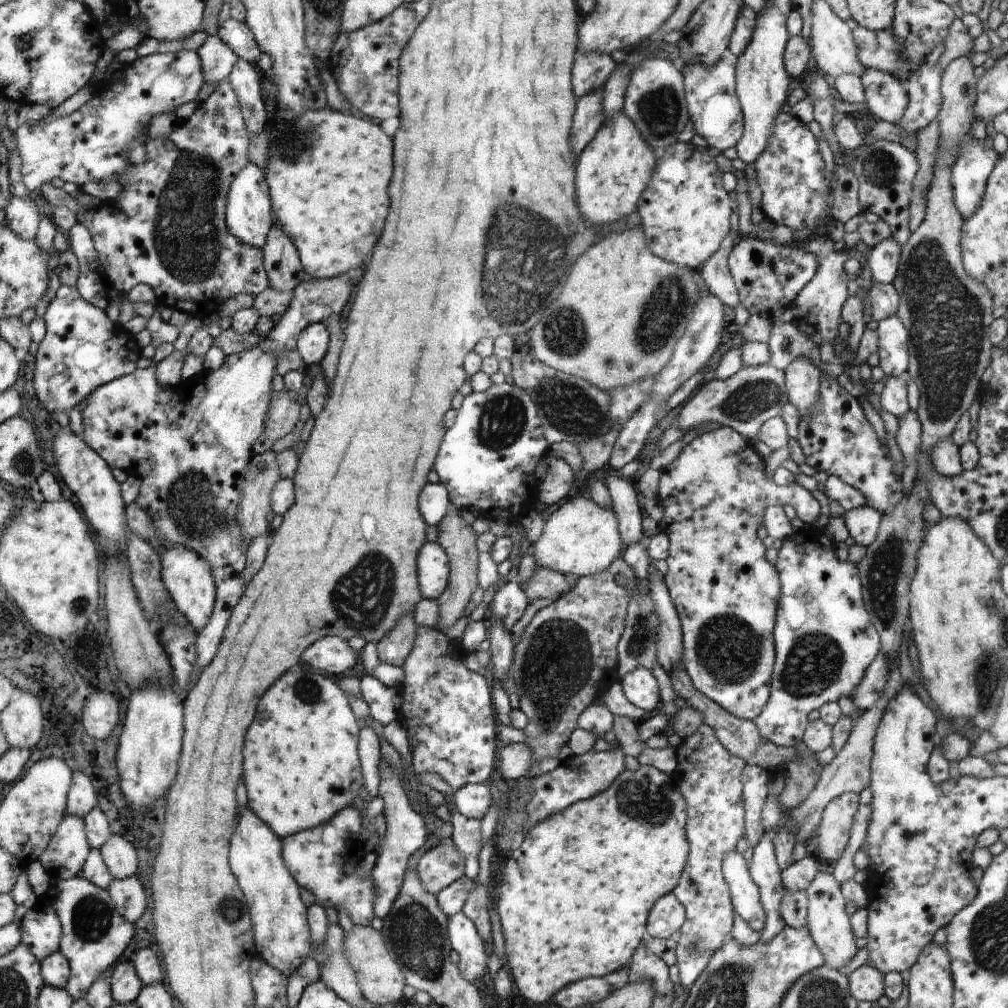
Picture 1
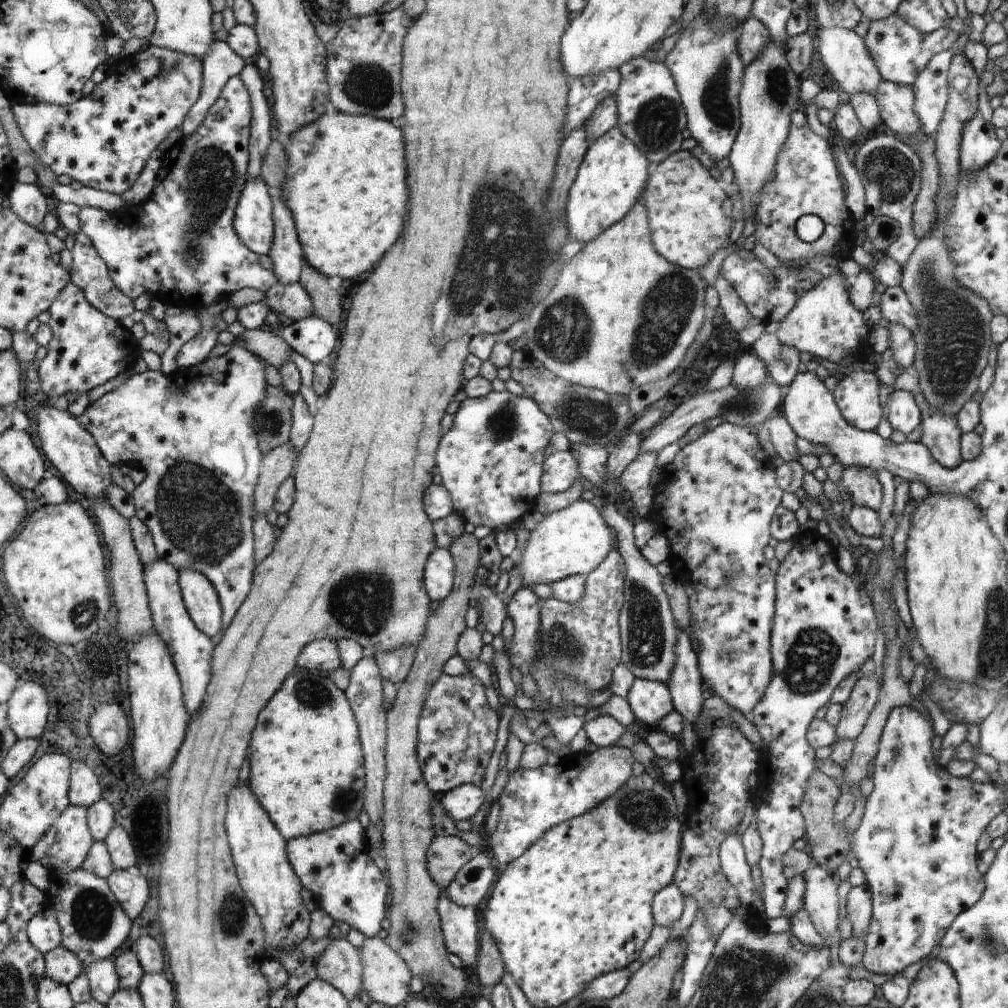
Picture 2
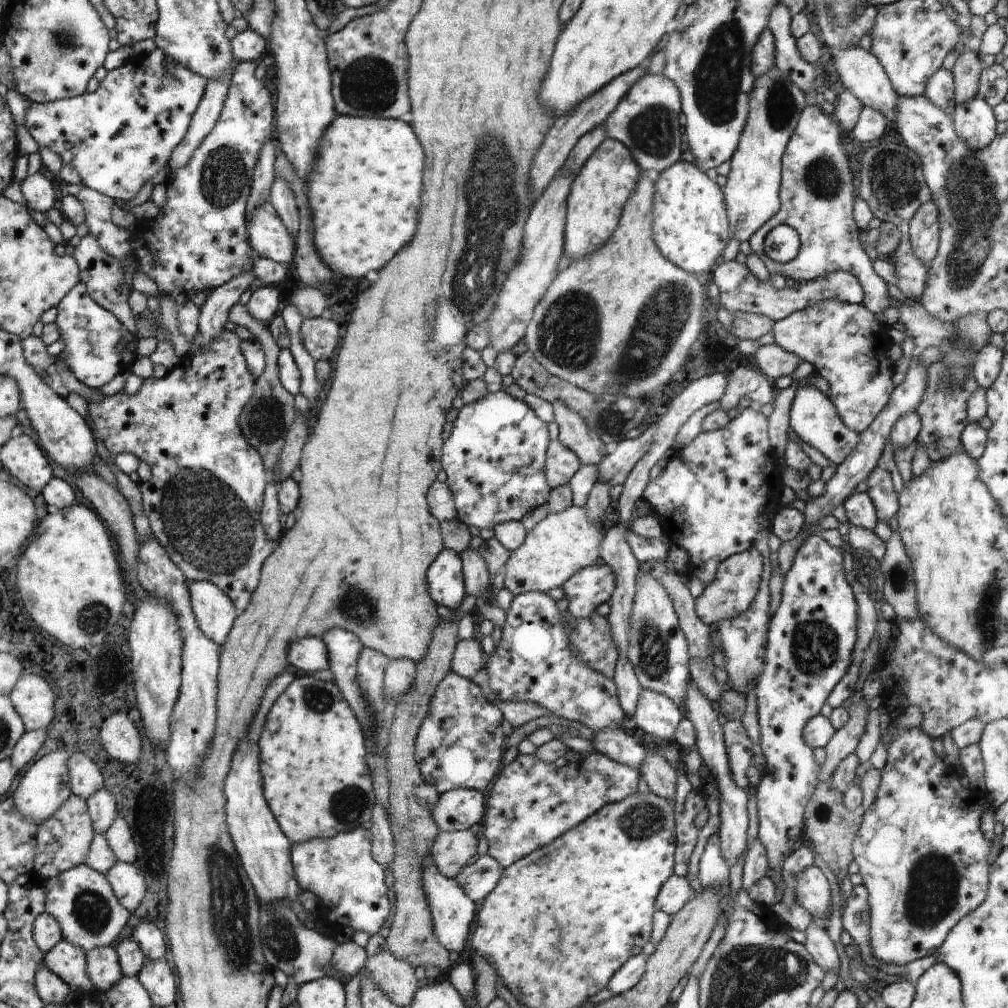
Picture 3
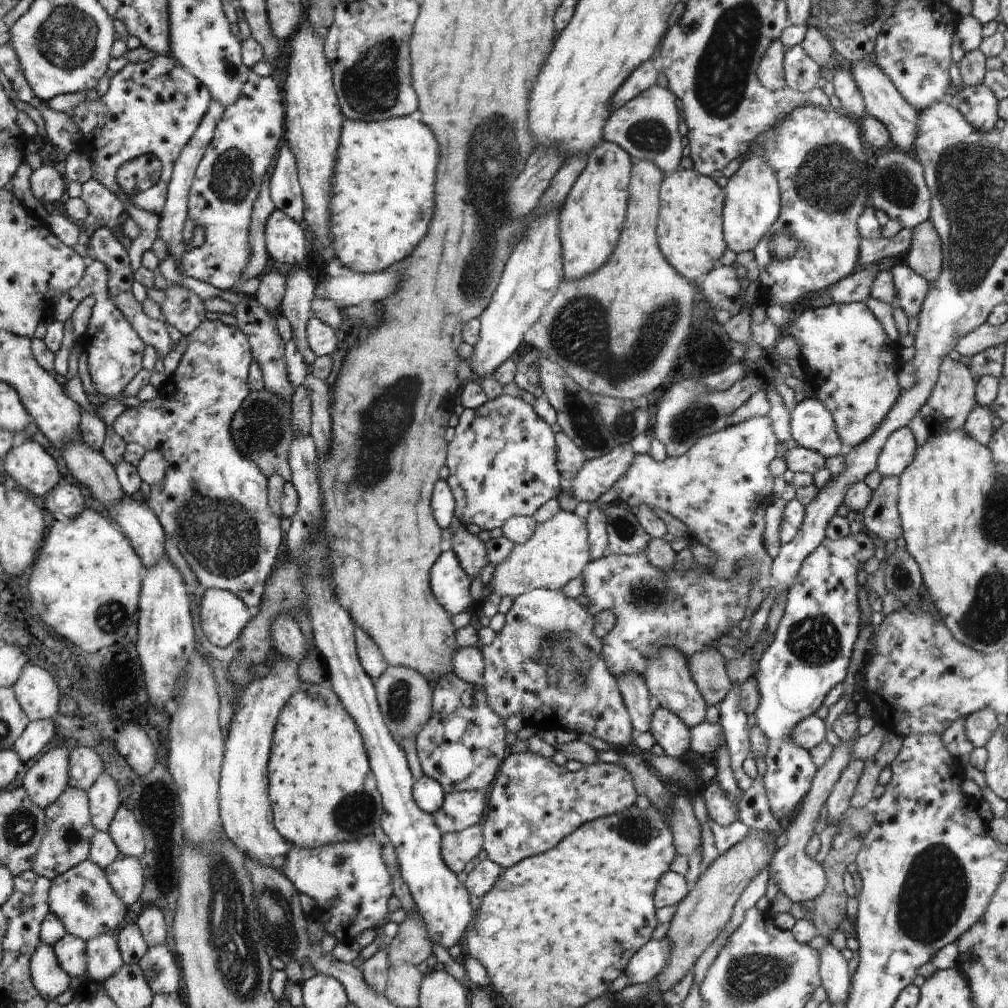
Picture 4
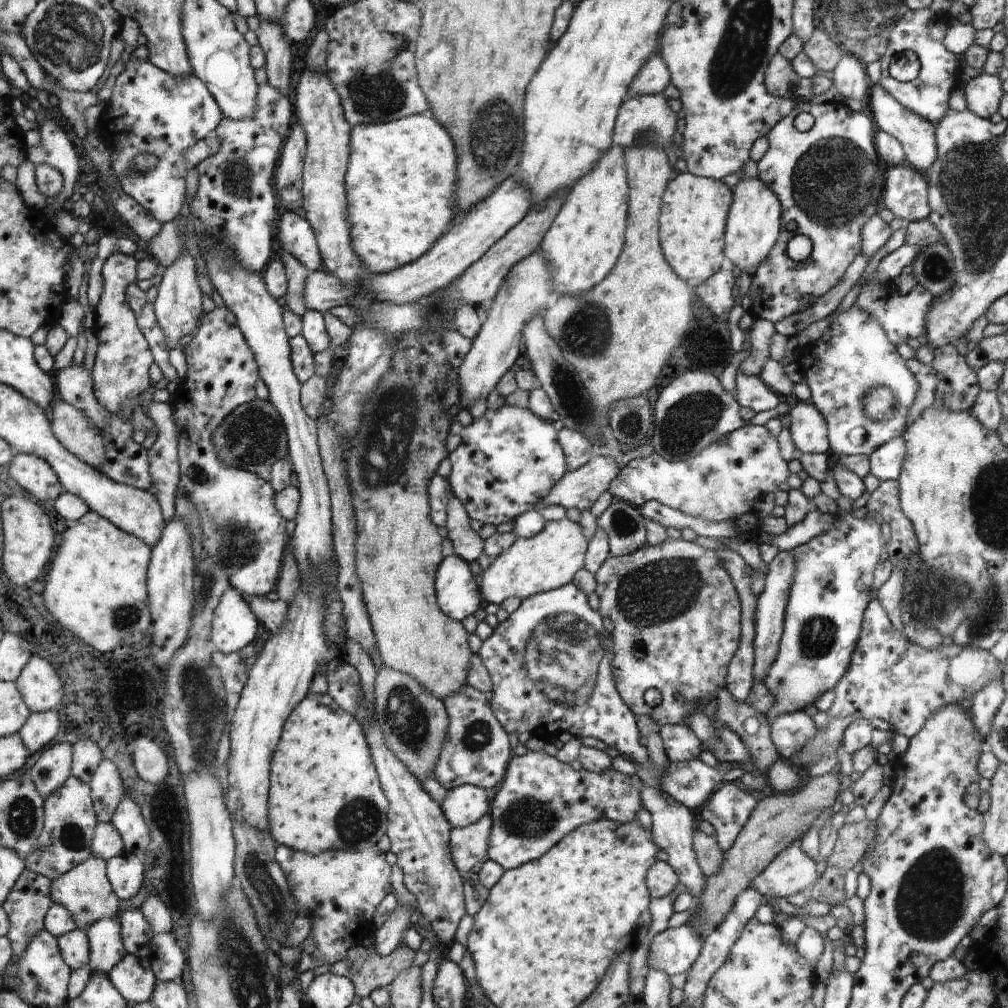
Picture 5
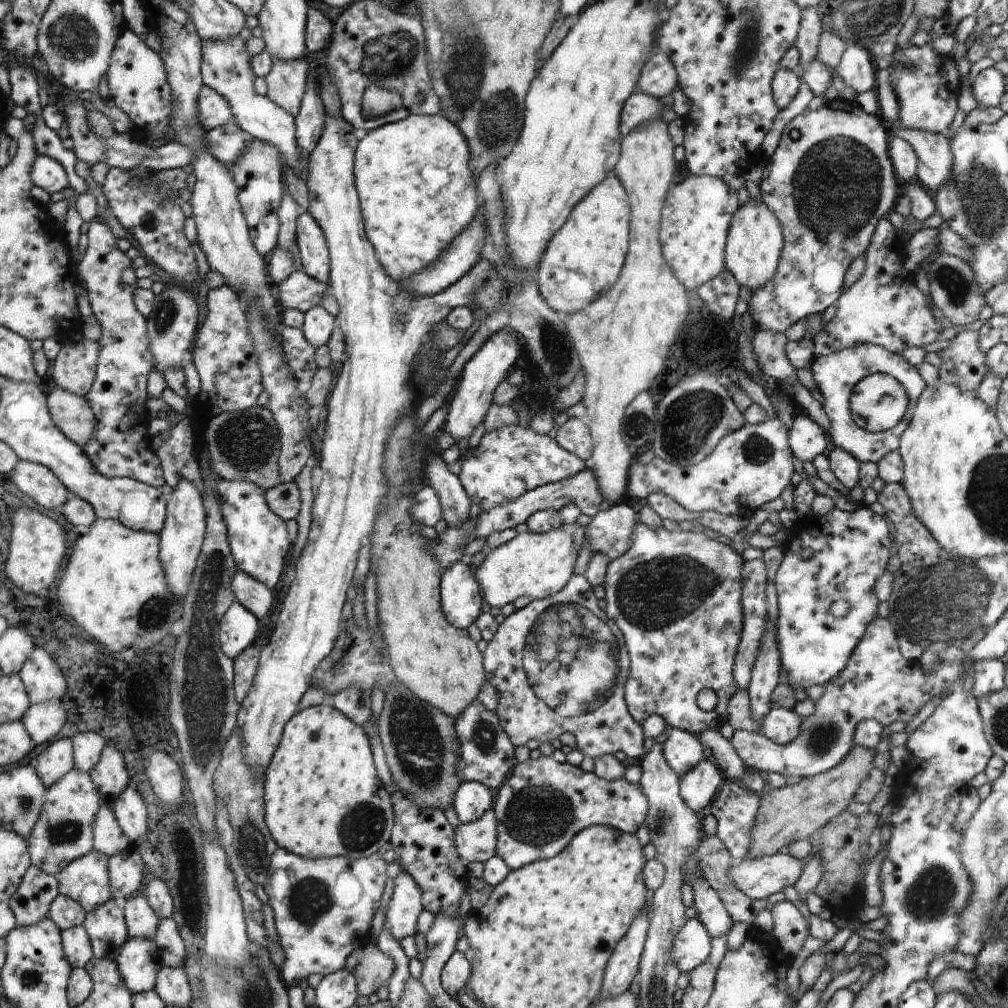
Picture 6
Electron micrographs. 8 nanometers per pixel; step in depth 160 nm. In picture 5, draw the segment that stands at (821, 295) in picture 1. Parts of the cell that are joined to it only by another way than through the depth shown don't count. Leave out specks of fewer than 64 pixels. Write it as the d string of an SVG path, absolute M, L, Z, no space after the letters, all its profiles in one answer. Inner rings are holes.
M852 305L836 311L832 318L822 336L814 342L812 355L815 362L811 371L804 372L804 379L811 390L811 403L826 419L830 451L839 455L869 457L892 437L904 434L917 383L896 346L888 340L886 331L865 310Z

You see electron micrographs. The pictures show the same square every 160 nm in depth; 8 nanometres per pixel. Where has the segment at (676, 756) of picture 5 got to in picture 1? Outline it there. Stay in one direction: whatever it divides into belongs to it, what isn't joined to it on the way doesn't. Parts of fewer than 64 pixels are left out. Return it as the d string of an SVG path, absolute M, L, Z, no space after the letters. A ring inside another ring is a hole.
M636 667L621 678L624 696L630 704L644 712L652 712L660 706L660 689L650 669Z

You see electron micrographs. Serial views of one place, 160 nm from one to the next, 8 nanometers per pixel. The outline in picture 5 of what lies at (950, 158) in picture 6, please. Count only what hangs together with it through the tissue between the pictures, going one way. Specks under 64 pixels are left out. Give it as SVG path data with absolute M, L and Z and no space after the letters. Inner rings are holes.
M879 80L871 81L868 96L864 104L866 107L865 110L871 115L874 124L876 124L876 128L887 132L902 145L903 151L905 152L906 164L925 175L937 157L934 124L904 108L904 106L879 84Z

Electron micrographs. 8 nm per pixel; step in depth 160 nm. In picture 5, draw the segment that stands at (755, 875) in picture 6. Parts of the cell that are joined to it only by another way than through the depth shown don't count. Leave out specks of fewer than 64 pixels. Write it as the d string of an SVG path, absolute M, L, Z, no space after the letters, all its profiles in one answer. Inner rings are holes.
M802 838L790 843L751 882L762 896L784 897L809 894L819 878L816 862L801 847Z

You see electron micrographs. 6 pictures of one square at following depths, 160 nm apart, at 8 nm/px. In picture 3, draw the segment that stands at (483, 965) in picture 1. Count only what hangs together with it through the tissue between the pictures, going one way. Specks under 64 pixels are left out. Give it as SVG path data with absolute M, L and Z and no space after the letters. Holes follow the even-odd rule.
M432 855L427 856L427 866L423 868L423 887L427 900L430 902L435 935L450 952L461 953L468 942L470 924L476 916L476 906L470 900L464 888L454 878L445 877L436 866Z

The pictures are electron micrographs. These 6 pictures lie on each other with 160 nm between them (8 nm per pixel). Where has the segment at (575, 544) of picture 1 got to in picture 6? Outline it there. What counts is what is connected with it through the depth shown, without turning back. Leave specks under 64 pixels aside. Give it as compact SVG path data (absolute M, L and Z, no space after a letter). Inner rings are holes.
M562 528L544 534L528 531L492 549L477 567L476 577L483 588L486 605L502 609L522 596L541 600L559 594L573 579L574 562L577 562L574 540Z

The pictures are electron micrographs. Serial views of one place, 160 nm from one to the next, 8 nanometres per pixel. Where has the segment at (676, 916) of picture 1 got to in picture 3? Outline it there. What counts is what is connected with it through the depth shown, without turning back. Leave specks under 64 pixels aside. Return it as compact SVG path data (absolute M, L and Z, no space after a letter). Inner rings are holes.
M672 874L659 890L656 899L656 910L667 915L675 915L690 899L694 890L686 878Z

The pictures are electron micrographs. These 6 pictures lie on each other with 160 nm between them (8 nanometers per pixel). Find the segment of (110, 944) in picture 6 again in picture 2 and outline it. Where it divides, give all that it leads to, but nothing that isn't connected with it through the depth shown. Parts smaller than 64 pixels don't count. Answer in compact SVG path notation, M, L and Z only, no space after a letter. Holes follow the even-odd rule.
M110 958L89 964L84 974L90 981L92 998L106 1006L112 995L119 989L119 976L114 961Z

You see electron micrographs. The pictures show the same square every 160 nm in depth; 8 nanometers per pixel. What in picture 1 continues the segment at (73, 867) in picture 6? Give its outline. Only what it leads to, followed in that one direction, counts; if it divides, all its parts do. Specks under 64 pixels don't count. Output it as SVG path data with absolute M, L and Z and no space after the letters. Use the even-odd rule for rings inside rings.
M86 877L57 880L49 887L45 898L53 905L61 922L59 951L70 961L71 976L66 990L76 1000L84 999L90 988L98 982L98 976L126 950L134 936L134 926L118 914L108 890L92 884Z

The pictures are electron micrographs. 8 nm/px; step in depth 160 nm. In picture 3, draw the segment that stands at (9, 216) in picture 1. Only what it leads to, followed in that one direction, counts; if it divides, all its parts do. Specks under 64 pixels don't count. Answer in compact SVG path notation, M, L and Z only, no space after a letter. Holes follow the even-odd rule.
M38 171L21 182L24 203L28 205L28 208L43 214L46 214L54 206L54 202L56 202L52 182L48 179L49 176L42 175Z

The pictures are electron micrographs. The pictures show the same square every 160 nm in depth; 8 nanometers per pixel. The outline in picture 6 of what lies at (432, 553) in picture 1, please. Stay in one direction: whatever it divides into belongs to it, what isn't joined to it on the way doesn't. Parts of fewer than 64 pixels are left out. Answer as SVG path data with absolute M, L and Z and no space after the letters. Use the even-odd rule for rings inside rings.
M462 559L452 563L444 571L440 582L442 610L446 613L447 620L456 628L467 630L479 619L483 592L480 592L482 586L478 584L474 574Z

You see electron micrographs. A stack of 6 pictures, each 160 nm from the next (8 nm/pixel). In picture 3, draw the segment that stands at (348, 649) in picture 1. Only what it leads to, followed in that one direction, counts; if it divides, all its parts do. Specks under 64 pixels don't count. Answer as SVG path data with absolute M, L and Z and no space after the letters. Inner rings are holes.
M320 637L302 638L292 644L290 661L302 672L330 669L327 646Z

